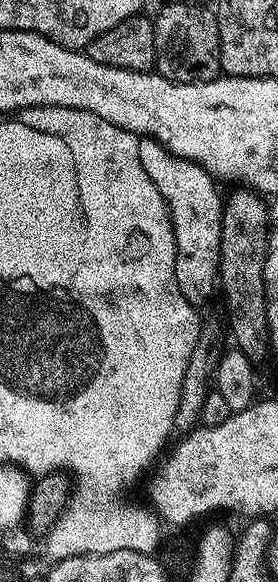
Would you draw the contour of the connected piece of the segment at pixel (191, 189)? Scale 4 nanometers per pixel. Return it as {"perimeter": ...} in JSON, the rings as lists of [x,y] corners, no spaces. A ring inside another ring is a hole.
{"perimeter":[[[140,139],[141,166],[149,174],[153,186],[161,190],[171,215],[175,235],[175,273],[181,294],[193,305],[202,306],[211,295],[216,295],[219,283],[219,255],[221,254],[221,218],[224,197],[215,189],[216,177],[199,164],[171,152],[161,142]]]}

